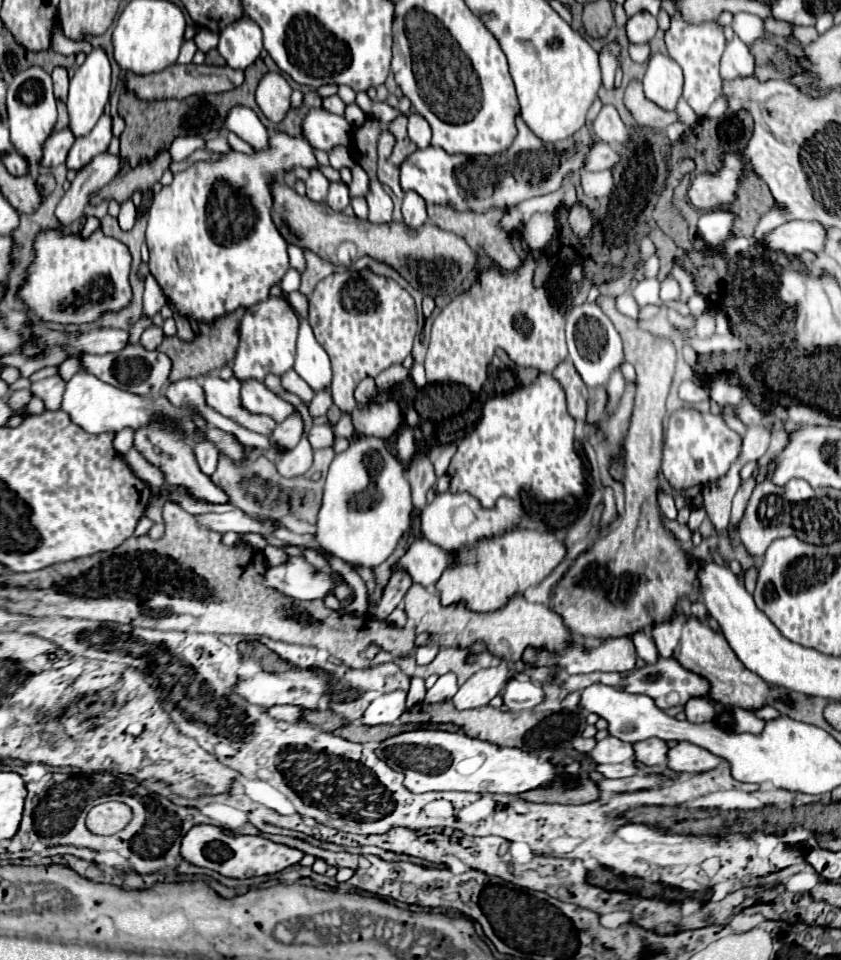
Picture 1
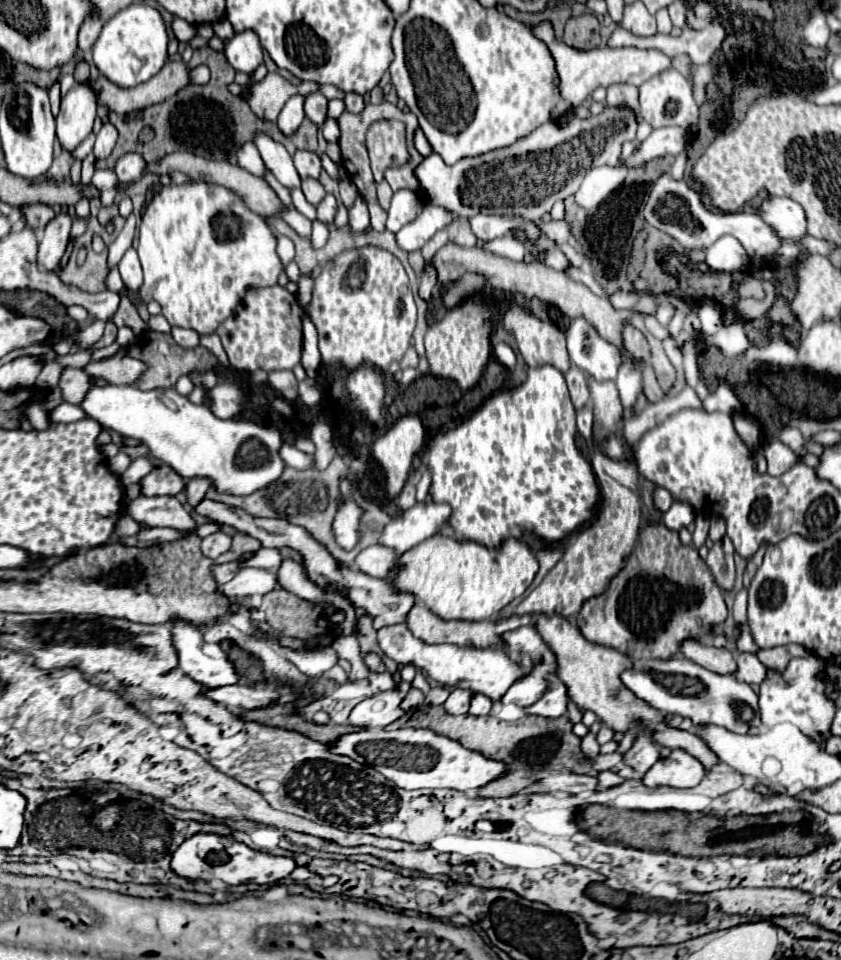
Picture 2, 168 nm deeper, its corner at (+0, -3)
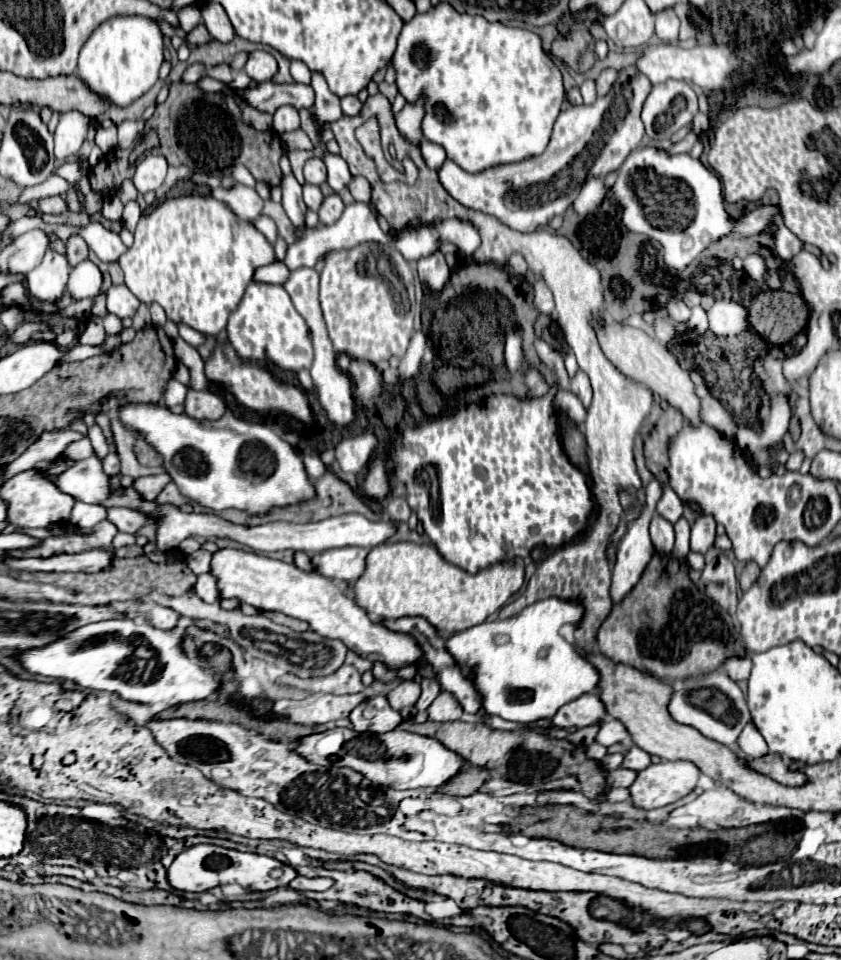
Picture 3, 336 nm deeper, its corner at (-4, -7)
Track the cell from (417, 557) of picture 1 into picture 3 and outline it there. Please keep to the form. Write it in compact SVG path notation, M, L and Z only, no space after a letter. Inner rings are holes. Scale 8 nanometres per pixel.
M334 548L312 554L312 566L314 572L322 574L328 580L340 580L340 582L352 582L362 574L362 566L366 562L366 548Z

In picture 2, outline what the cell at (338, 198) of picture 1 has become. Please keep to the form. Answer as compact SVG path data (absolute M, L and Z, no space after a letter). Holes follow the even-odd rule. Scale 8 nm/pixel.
M326 194L316 210L318 210L318 220L320 222L332 222L334 216L336 216L336 210L338 210L338 202L336 202L334 194Z

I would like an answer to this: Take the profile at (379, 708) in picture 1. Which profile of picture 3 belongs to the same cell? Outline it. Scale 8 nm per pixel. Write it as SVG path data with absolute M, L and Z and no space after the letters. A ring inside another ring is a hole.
M378 694L378 696L372 696L372 698L364 700L362 704L358 704L350 712L350 720L352 720L352 728L356 732L384 734L384 732L394 730L402 722L402 716L400 716L400 712L392 710L392 706L388 704L384 694Z

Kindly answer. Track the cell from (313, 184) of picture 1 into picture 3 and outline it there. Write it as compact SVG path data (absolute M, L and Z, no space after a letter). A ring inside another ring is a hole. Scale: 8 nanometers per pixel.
M304 184L304 202L306 202L308 210L316 212L316 210L320 208L322 200L324 200L324 196L322 196L322 192L320 192L320 188L318 188L318 186L312 186L312 184Z

